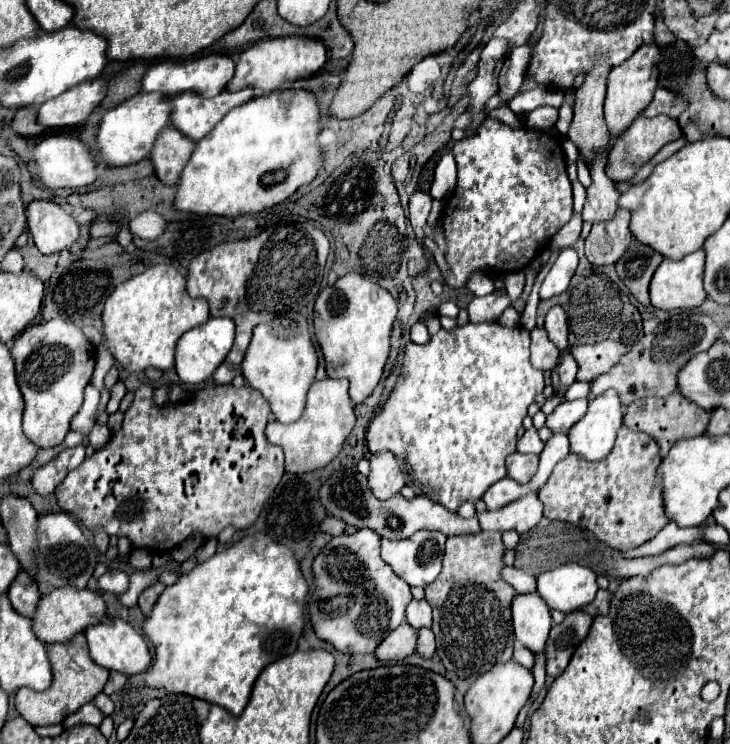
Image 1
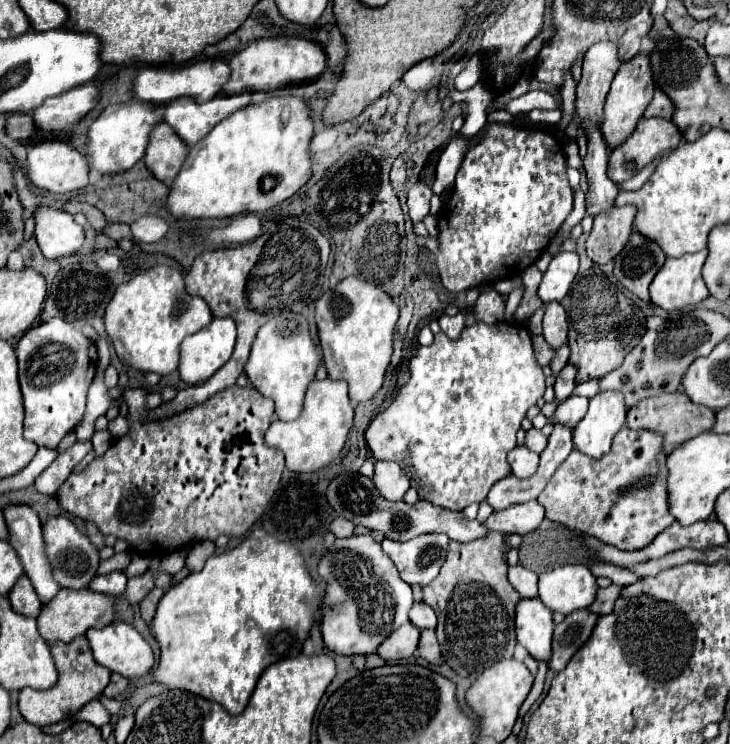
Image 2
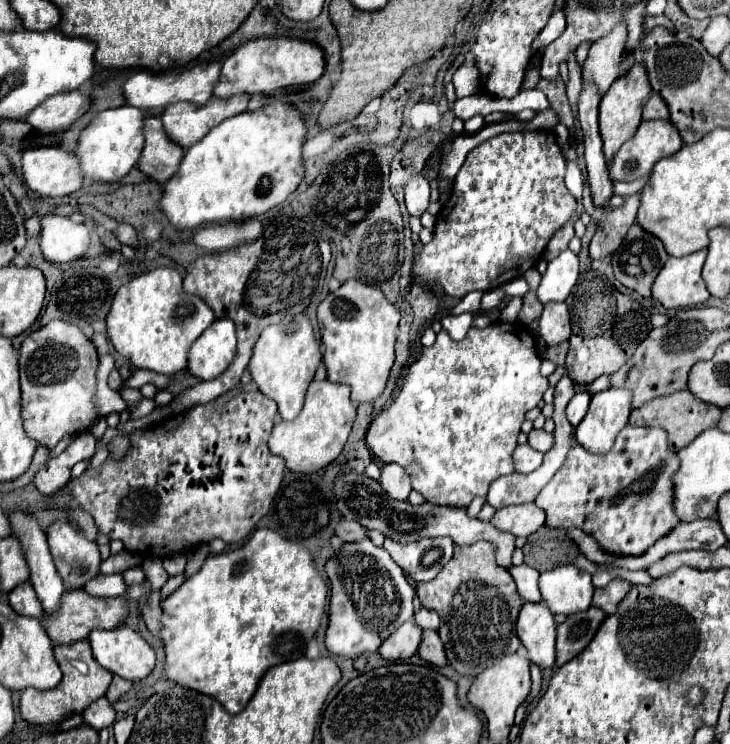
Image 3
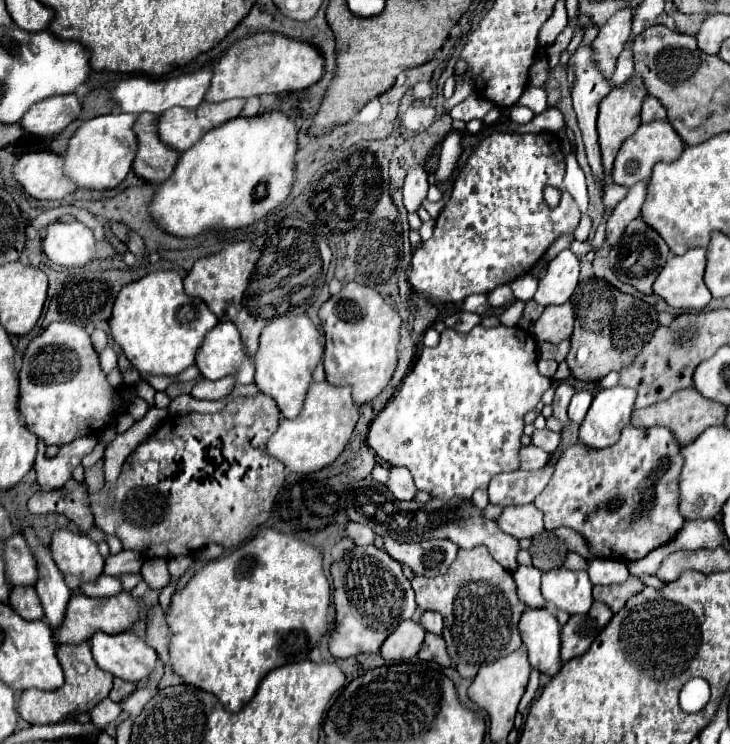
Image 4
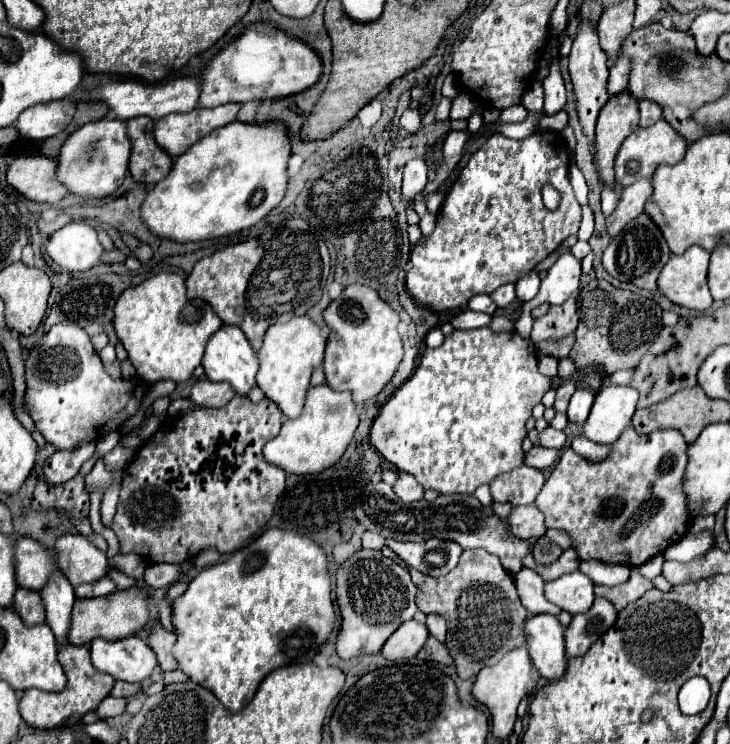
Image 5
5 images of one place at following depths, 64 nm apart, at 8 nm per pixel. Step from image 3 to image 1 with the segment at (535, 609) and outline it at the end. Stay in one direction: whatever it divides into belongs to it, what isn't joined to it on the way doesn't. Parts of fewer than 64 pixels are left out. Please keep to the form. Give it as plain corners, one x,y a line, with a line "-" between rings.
536,592
528,596
520,596
520,594
514,596
512,624
514,624
516,640
520,640
528,650
532,650
534,654
546,652
552,618
548,606

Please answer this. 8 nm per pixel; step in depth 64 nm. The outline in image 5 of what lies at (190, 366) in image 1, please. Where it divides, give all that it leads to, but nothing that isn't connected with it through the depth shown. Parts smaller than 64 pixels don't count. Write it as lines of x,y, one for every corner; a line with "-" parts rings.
224,324
220,332
216,332
212,340
208,342
202,366
206,370
206,376
212,382
228,382
238,396
248,396
248,392
256,386
256,374
260,368
260,360
256,356
256,350
250,346
248,338
244,336
244,332
240,328

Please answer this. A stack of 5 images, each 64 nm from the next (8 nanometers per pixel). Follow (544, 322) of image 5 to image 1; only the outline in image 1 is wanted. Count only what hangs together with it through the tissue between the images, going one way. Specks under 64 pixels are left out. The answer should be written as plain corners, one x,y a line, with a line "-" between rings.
554,306
546,314
546,332
548,340
556,344
556,348
566,348
568,346
568,324
566,324
566,314
562,306

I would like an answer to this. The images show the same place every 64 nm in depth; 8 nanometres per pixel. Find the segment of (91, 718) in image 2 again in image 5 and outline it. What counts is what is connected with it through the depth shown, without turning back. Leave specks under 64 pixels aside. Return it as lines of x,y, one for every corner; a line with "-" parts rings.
108,696
102,706
96,710
96,714
100,714
100,718
112,718
112,716
120,716
124,714
126,710
126,698
114,698
114,696

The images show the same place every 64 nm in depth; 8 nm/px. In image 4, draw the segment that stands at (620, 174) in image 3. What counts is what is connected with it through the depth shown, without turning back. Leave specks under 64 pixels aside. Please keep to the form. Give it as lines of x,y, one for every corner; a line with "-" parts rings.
654,120
652,124
642,124
620,148
614,170
612,170
612,180
622,186
632,186
640,180
650,180
652,168
656,162
674,162
678,156
684,152
684,142
676,134
676,130
668,124
668,120

